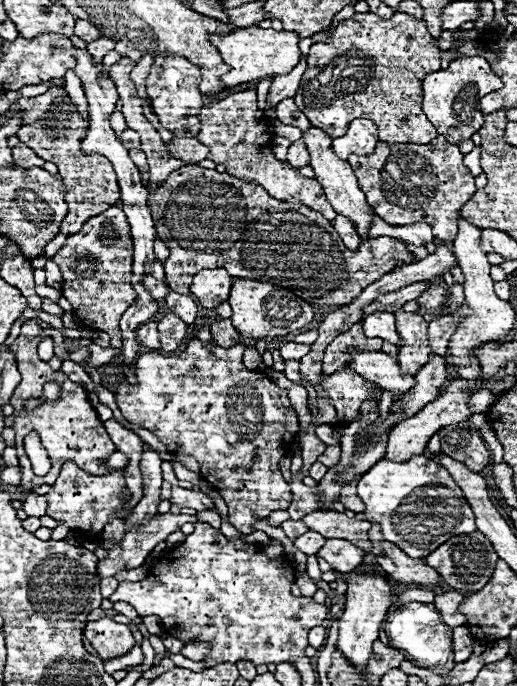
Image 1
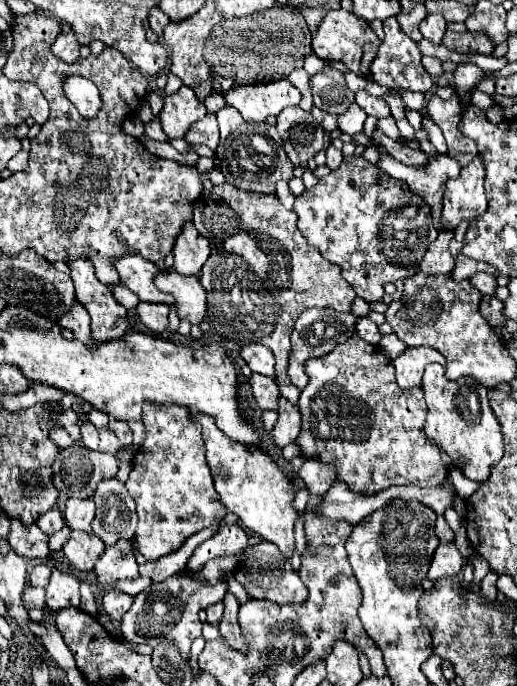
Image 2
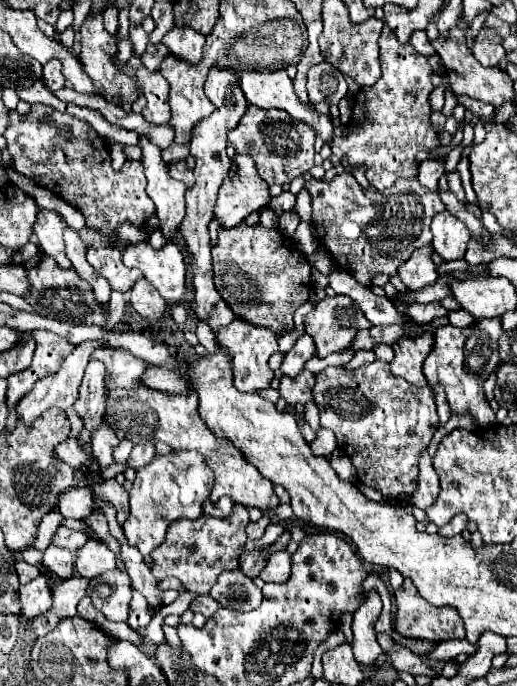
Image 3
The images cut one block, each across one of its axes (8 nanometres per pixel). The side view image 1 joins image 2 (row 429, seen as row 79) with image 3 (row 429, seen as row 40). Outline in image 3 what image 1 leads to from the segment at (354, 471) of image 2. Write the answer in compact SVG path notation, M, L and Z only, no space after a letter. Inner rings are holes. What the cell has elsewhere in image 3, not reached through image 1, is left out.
M382 360L360 366L356 370L348 370L344 366L328 366L320 374L316 374L316 384L314 384L312 394L320 410L320 426L330 428L334 432L338 446L352 460L358 480L364 486L380 490L388 500L394 500L394 498L408 496L418 486L420 454L428 448L440 424L438 424L438 414L436 414L434 392L430 386L424 386L424 388L410 386L406 380L396 378L390 372L390 364L386 362L384 364L384 388L380 388L376 384L376 370L372 372L376 364L382 364Z

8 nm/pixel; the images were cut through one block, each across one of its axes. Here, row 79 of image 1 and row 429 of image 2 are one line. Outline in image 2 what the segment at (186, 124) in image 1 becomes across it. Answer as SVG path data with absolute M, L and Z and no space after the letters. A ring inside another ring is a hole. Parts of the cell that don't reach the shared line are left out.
M144 406L142 422L146 426L148 436L146 436L144 444L138 448L138 452L134 454L132 472L130 472L130 478L126 480L126 490L134 498L138 518L140 518L136 534L132 536L130 544L132 544L132 550L140 552L146 560L158 560L160 556L172 552L174 548L178 548L178 544L182 544L182 540L186 540L188 536L196 534L198 530L202 530L214 522L220 522L226 514L226 508L222 506L222 502L218 500L218 494L214 490L210 468L204 458L204 440L202 440L200 428L198 428L198 424L194 424L188 418L188 414L190 412L186 412L186 408Z

